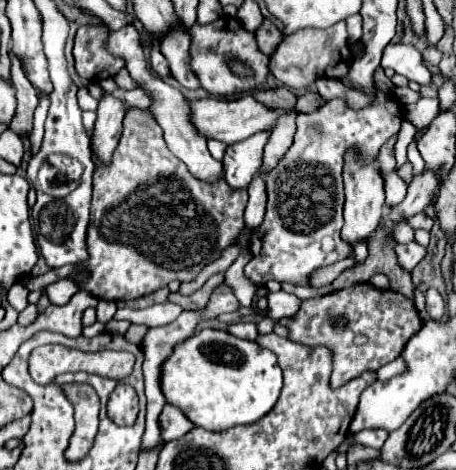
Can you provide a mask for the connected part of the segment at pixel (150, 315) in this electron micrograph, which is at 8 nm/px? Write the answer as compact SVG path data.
M160 303L160 305L152 305L152 307L146 307L146 309L140 309L140 311L134 311L134 309L128 309L128 307L118 309L114 319L116 321L126 319L130 323L142 323L142 325L148 325L148 327L158 327L158 325L172 323L180 313L182 313L180 305Z

